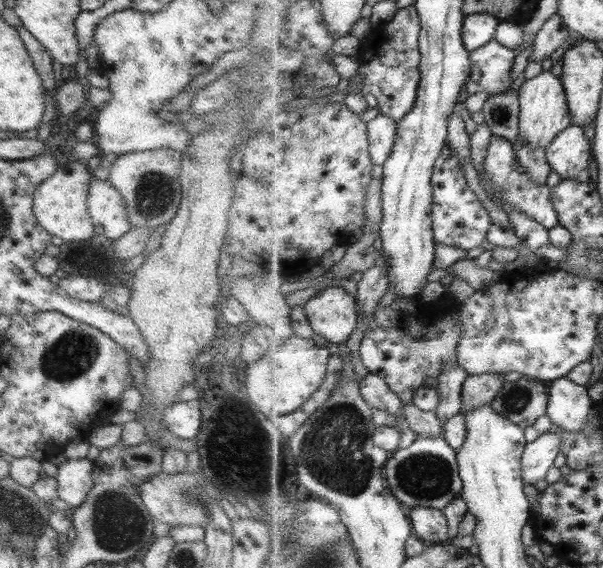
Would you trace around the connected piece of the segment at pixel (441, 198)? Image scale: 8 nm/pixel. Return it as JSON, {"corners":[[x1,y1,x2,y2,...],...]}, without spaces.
{"corners":[[449,145,445,148,435,168,433,177,435,186,434,228,439,244,473,250,485,244,493,228,491,212,479,201,475,190,465,178,465,170,460,167,460,155]]}

